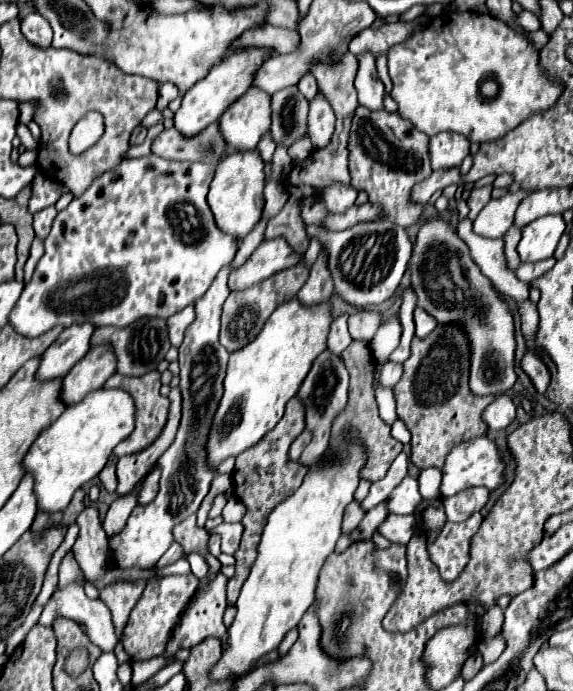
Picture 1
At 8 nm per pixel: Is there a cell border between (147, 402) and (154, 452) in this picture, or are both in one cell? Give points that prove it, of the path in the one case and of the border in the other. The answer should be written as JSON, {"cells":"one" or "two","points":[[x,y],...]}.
{"cells":"two","points":[[119,459],[125,455],[142,452],[142,450],[151,446],[154,440],[158,439],[158,436],[163,432],[168,417],[170,401],[167,397]]}

